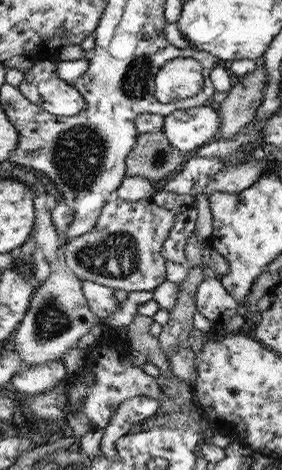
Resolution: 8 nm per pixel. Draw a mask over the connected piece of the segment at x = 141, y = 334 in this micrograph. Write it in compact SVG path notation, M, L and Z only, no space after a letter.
M137 313L134 320L128 325L127 342L132 349L145 352L149 361L159 368L160 375L170 376L171 366L167 361L167 356L160 348L158 337L150 334L150 326L154 323L153 317L143 316Z

